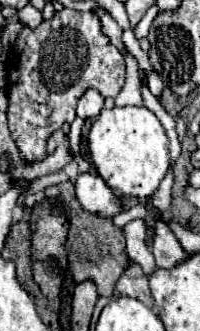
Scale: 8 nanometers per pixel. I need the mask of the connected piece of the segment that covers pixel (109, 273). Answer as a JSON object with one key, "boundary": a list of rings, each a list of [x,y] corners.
{"boundary":[[[71,181],[58,185],[49,186],[44,190],[45,198],[57,198],[71,210],[71,220],[69,220],[69,236],[67,236],[67,256],[69,256],[69,268],[73,274],[73,280],[79,284],[83,280],[93,280],[97,286],[99,296],[111,296],[115,282],[127,268],[127,252],[125,252],[125,238],[119,226],[115,226],[109,218],[97,216],[93,212],[85,212],[81,204],[75,198],[75,188]]]}

